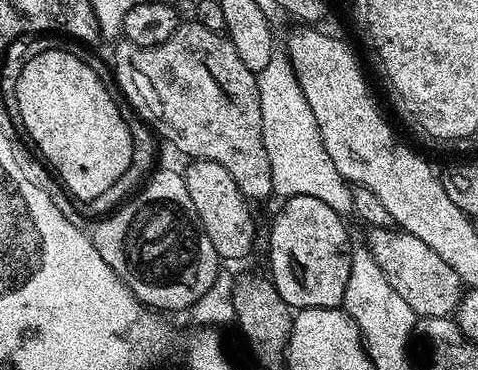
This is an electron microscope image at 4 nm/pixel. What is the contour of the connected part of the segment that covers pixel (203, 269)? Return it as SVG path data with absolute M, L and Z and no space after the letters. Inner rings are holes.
M154 171L140 191L94 224L91 239L99 258L147 308L161 314L184 313L215 282L219 267L215 246L191 206L191 194L187 194L187 182L180 171Z

